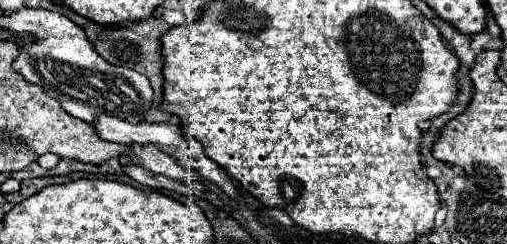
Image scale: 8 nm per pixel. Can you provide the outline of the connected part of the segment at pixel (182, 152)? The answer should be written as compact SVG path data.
M99 114L97 120L91 122L91 126L95 128L95 132L97 132L103 140L109 140L109 142L115 142L115 144L123 144L123 146L127 146L127 144L155 144L157 148L161 148L163 152L167 152L173 160L177 160L177 162L183 164L185 168L191 168L191 170L195 170L195 172L199 170L199 176L201 176L203 180L211 180L211 182L215 182L215 184L219 184L219 188L221 188L225 194L229 194L231 198L235 198L235 200L239 198L237 188L235 188L235 184L231 182L231 178L227 176L227 172L225 172L219 164L215 164L211 158L205 156L203 146L201 146L197 140L191 140L191 138L183 136L181 130L179 130L179 126L173 126L173 124L151 124L151 122L131 124L131 122L119 120L119 118L109 116L109 114Z

